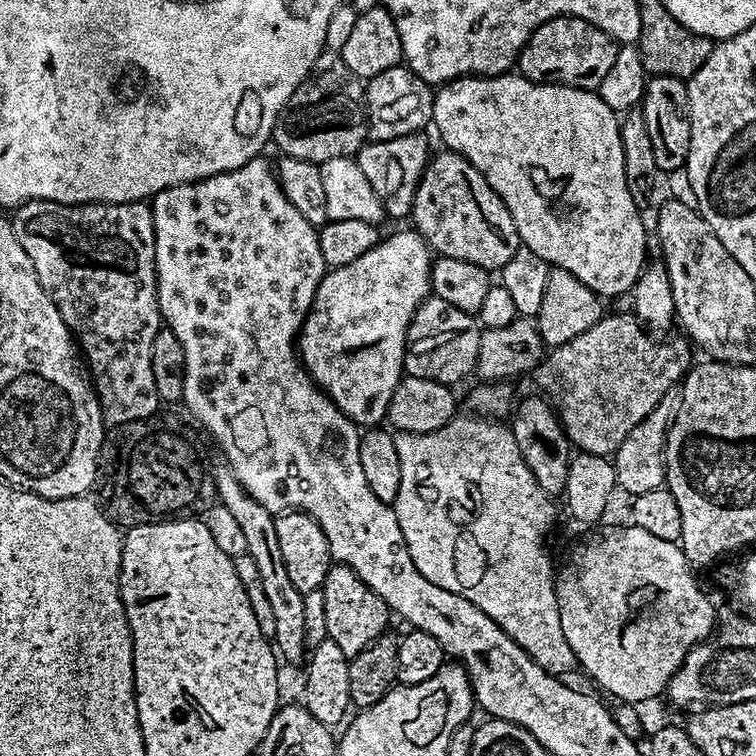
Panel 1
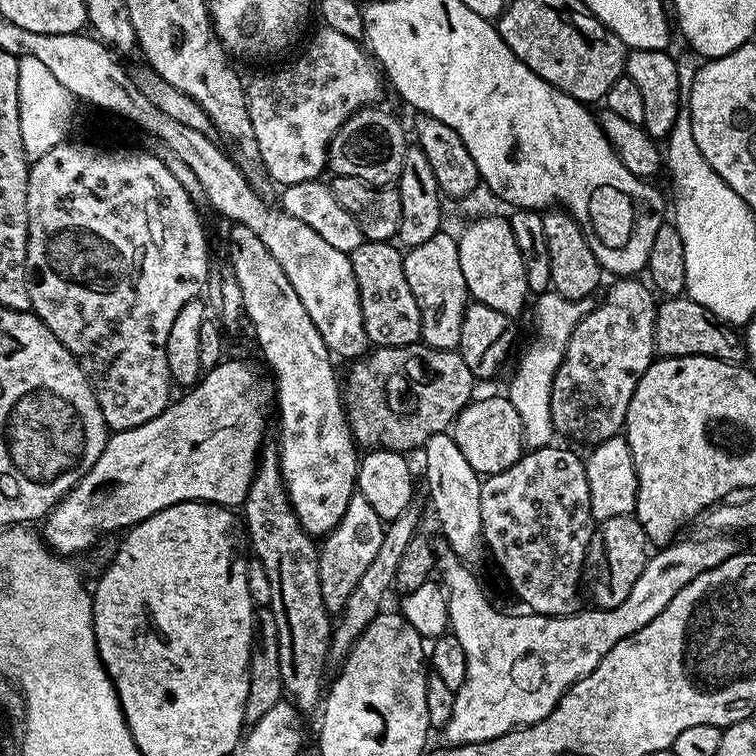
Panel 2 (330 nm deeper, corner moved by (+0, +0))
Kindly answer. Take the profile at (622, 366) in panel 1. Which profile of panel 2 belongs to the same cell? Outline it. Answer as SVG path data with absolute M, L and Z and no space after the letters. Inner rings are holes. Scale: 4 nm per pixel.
M687 295L673 296L659 301L654 338L657 353L661 357L713 356L719 360L740 362L746 356L743 335L733 325L717 320L706 310L706 306L698 306L698 302L688 299Z

